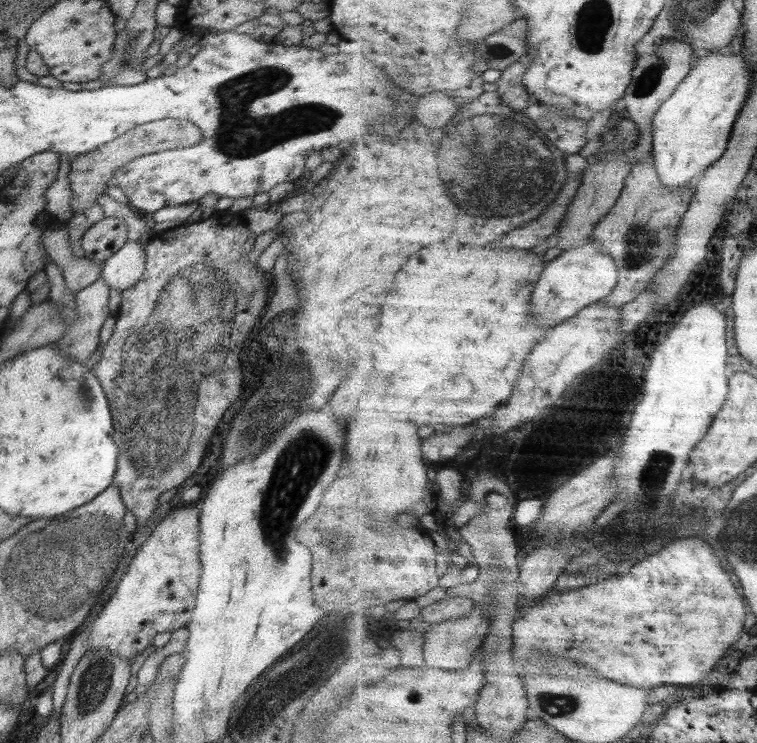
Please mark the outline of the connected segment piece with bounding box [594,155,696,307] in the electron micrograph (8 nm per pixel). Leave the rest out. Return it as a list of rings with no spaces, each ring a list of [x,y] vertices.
[[[650,155],[645,161],[638,163],[627,180],[626,188],[616,206],[598,223],[594,237],[599,240],[599,247],[604,247],[616,259],[620,267],[621,279],[616,290],[606,299],[598,303],[606,303],[623,307],[635,301],[640,294],[647,291],[653,280],[669,262],[674,262],[673,256],[679,239],[679,230],[683,225],[684,217],[690,210],[695,199],[696,188],[690,183],[677,189],[668,188],[657,169],[655,155]]]

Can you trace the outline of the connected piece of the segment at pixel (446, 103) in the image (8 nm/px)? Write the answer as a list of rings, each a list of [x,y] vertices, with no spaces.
[[[436,92],[419,97],[416,102],[415,120],[430,128],[446,126],[461,111],[460,104],[445,92]]]

